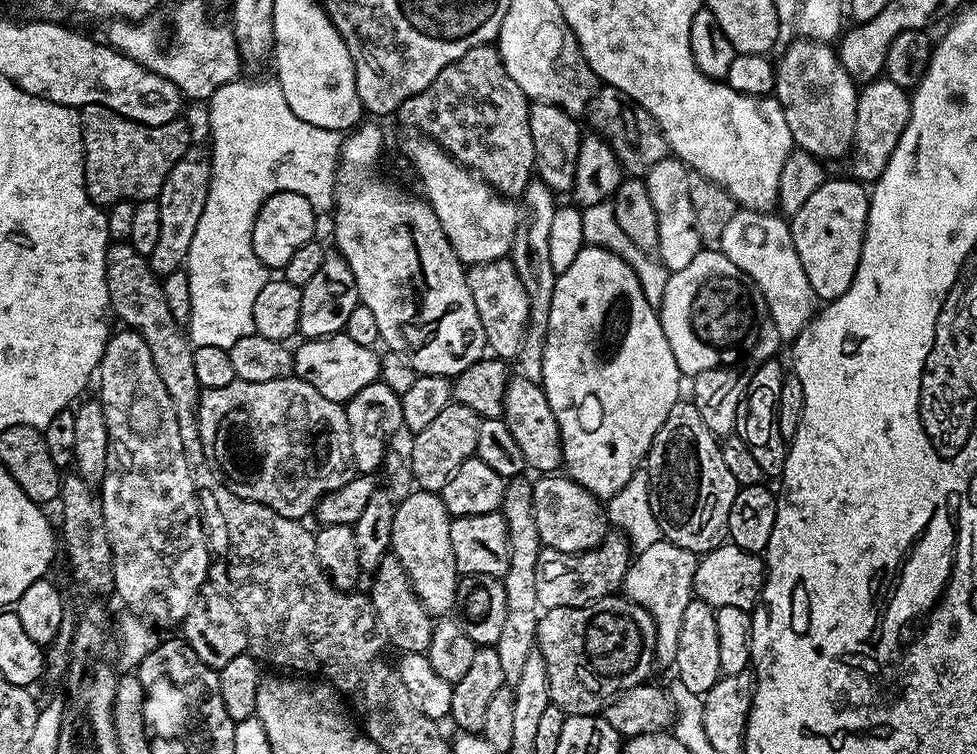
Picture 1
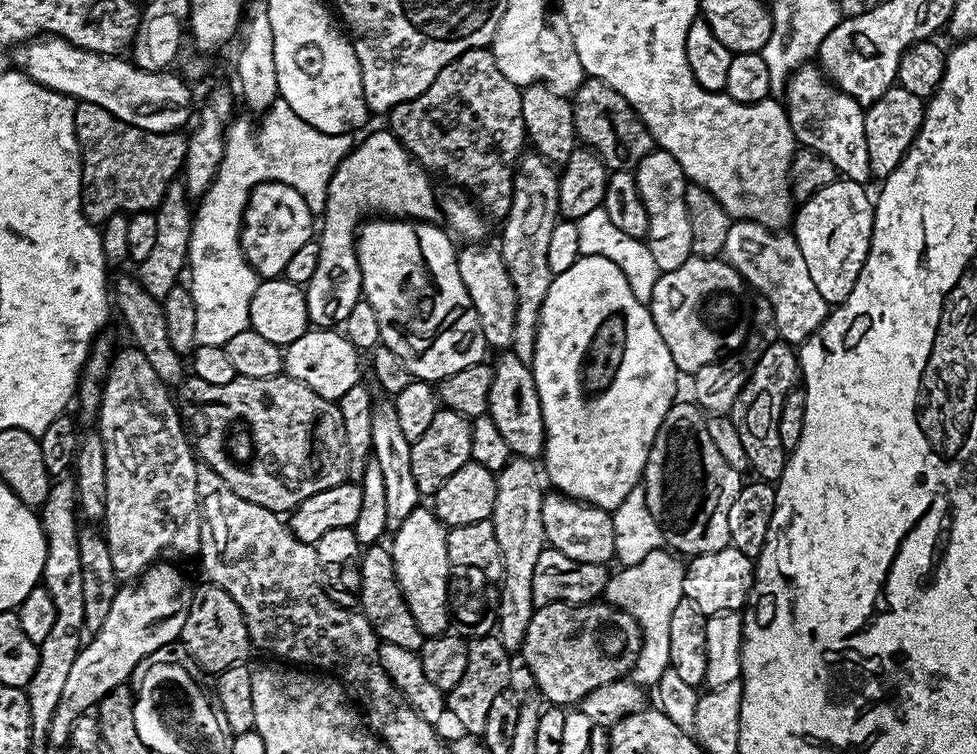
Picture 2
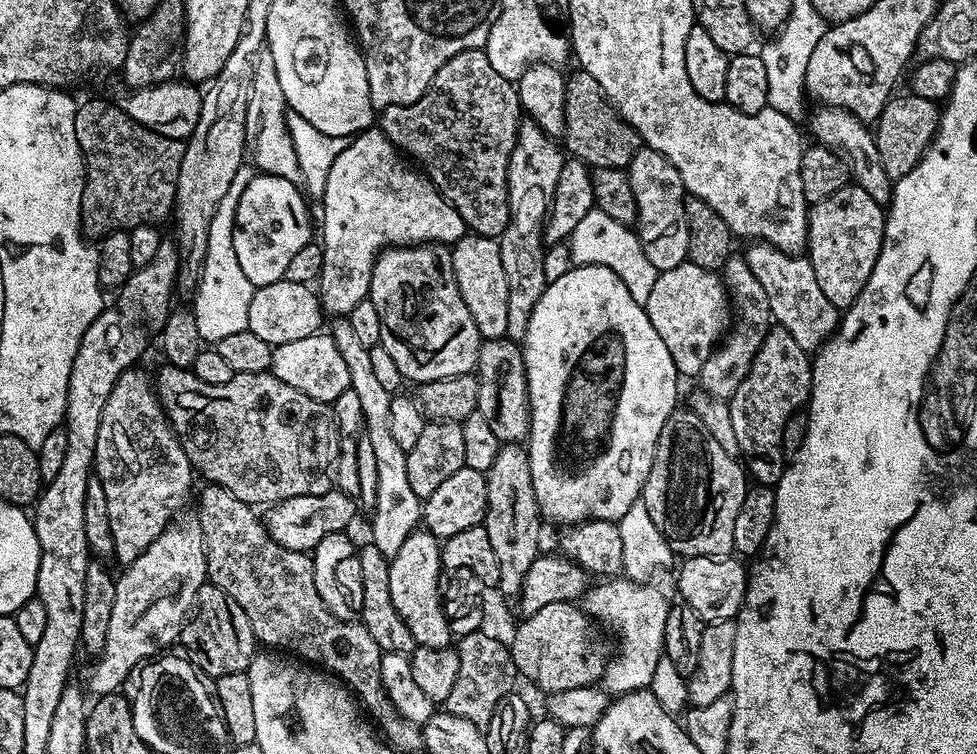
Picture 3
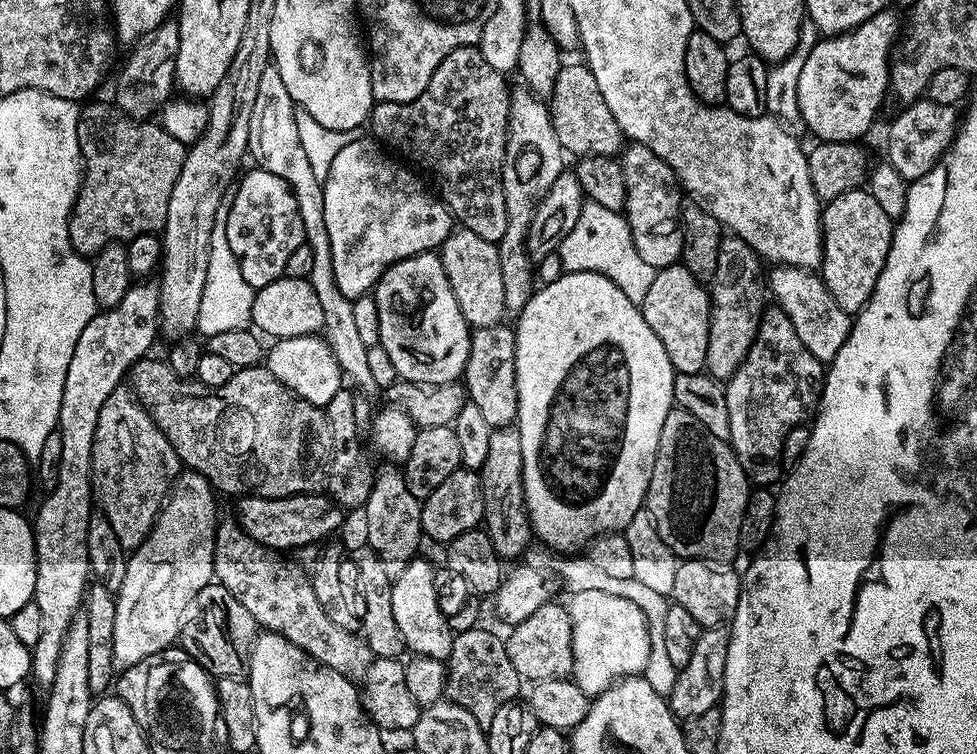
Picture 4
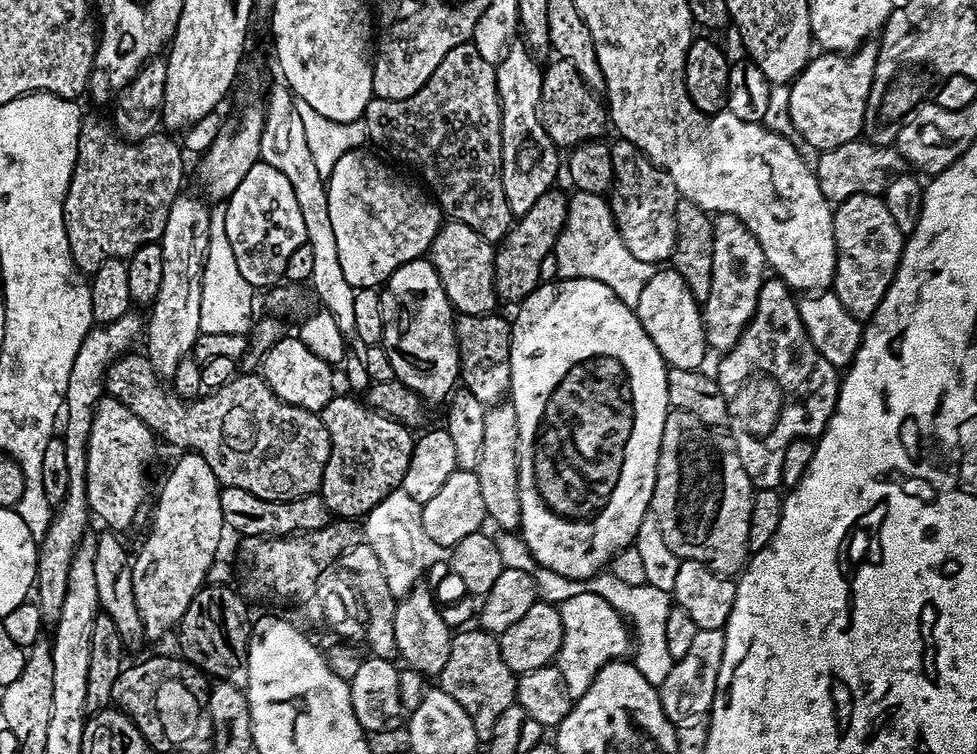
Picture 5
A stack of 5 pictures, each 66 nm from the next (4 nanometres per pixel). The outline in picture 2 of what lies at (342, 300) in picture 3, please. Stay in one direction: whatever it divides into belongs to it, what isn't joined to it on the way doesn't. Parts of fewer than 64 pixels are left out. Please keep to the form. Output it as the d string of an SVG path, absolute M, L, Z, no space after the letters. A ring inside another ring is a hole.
M391 130L372 132L346 153L330 178L328 201L322 213L324 229L319 229L318 266L314 278L304 288L309 321L317 328L335 329L362 298L362 276L356 257L356 237L360 216L379 214L413 222L436 222L442 208L436 204L433 177L405 150ZM432 179L432 180L431 180ZM367 212L372 212L368 213Z

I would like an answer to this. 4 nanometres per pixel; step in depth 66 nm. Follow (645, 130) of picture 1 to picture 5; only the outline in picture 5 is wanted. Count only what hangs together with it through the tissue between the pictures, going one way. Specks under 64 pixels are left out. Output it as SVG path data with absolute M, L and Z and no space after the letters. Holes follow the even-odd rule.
M555 59L555 62L549 69L544 72L543 90L540 95L540 106L543 112L542 122L543 129L549 134L551 140L558 148L573 148L577 144L583 144L590 139L601 139L603 132L608 128L610 117L607 113L605 103L587 88L574 64L568 60Z

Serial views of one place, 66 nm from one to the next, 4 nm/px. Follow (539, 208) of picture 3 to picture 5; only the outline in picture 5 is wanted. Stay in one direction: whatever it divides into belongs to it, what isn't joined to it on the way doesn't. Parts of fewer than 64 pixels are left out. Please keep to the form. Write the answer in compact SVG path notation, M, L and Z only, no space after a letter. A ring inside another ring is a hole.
M516 42L504 53L504 57L494 65L496 69L496 89L500 99L500 133L502 134L502 190L506 190L506 202L513 217L525 216L553 187L556 175L562 172L562 156L558 147L543 129L540 95L543 90L544 72L541 63L522 42Z

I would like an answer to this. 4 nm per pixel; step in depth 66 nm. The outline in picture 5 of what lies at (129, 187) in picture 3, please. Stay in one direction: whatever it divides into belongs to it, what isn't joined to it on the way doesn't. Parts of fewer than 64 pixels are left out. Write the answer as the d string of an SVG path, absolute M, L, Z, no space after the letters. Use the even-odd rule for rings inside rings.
M85 115L80 122L80 133L78 134L78 154L76 155L76 165L72 171L70 178L70 186L68 193L64 199L64 225L66 226L66 234L70 242L70 254L72 262L77 269L84 274L92 274L107 259L124 260L134 254L134 250L138 250L147 244L154 244L160 241L162 234L166 230L166 218L170 218L170 206L176 201L176 197L181 195L184 184L184 158L185 153L182 151L181 145L175 144L170 137L164 136L168 134L157 134L150 138L142 138L141 140L125 140L119 132L116 131L113 121L108 120L104 116L88 116Z

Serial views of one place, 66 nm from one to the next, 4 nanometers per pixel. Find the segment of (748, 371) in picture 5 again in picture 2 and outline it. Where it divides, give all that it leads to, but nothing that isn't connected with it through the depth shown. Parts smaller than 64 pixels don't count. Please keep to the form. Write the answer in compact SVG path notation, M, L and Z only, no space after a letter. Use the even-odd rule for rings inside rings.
M772 343L758 358L749 380L742 386L730 411L730 418L738 430L738 438L742 438L742 446L746 449L748 467L753 473L756 471L755 475L765 482L779 480L784 469L786 453L782 438L778 438L778 418L786 398L797 387L800 379L800 362L793 345Z

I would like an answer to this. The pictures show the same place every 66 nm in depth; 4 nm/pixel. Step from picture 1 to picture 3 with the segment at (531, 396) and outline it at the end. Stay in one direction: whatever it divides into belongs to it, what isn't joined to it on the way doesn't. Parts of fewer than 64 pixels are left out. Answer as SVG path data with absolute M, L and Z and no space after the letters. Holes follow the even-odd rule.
M507 338L483 341L476 359L474 375L480 384L476 411L482 414L482 418L486 418L486 422L490 422L494 438L498 438L501 444L527 441L530 430L530 402L523 347Z

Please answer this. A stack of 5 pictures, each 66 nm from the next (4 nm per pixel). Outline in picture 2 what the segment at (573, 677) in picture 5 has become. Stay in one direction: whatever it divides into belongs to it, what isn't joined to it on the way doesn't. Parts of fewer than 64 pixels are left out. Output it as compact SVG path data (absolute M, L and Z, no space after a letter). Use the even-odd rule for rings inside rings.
M659 550L657 552L652 552L646 555L646 558L642 559L642 562L638 562L637 565L630 565L628 567L621 567L618 571L613 571L608 577L606 586L604 587L603 599L607 603L611 604L613 608L621 608L626 614L630 614L638 622L640 631L642 633L642 647L640 650L640 656L636 660L636 664L631 670L630 679L632 683L639 684L641 686L655 686L656 683L662 678L662 674L669 667L668 663L670 662L670 618L674 615L674 609L678 607L678 602L684 599L684 569L686 567L685 561L681 559L679 555L673 554L668 550Z

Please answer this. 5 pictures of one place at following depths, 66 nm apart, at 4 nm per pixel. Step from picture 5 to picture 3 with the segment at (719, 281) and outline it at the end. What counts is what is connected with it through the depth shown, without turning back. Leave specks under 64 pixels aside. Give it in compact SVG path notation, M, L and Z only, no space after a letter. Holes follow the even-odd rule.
M733 254L728 257L722 269L722 279L724 287L728 290L730 307L734 313L734 325L725 337L724 343L717 345L705 365L702 366L698 382L701 382L699 385L703 391L728 400L736 392L742 378L749 372L766 334L774 326L774 321L770 302L766 298L766 290L762 290L762 282L754 278L743 255Z

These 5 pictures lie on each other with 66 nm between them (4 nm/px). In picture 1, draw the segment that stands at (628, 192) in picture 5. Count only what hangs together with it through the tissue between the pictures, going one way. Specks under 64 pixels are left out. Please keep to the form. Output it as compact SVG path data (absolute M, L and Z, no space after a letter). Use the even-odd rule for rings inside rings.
M669 154L660 162L654 163L643 179L646 190L650 190L650 203L654 206L654 214L658 214L658 260L669 273L677 272L684 269L702 251L698 226L694 222L694 205L690 202L690 169L687 164Z

